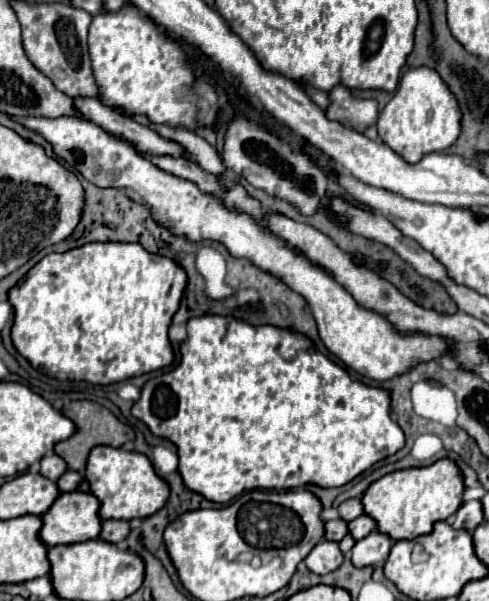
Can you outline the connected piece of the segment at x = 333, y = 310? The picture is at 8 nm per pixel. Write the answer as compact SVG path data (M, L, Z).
M61 116L55 120L47 118L17 118L27 128L37 130L53 144L53 152L65 162L65 166L73 172L83 174L89 182L101 188L133 188L139 196L151 206L153 218L165 224L175 234L185 234L189 240L213 240L227 246L231 256L249 258L255 266L273 276L281 278L289 288L297 290L305 296L317 326L319 336L327 350L335 354L341 362L345 362L355 372L373 378L373 380L389 380L397 374L411 370L421 360L437 360L447 356L447 342L439 336L423 336L409 334L401 336L393 330L393 326L373 310L365 310L357 306L353 296L339 286L327 272L319 266L311 264L301 254L289 250L279 238L275 238L263 224L243 212L227 210L215 196L203 194L193 182L175 178L153 166L149 160L141 158L127 142L117 140L107 134L103 128L93 122L83 122L79 118Z

